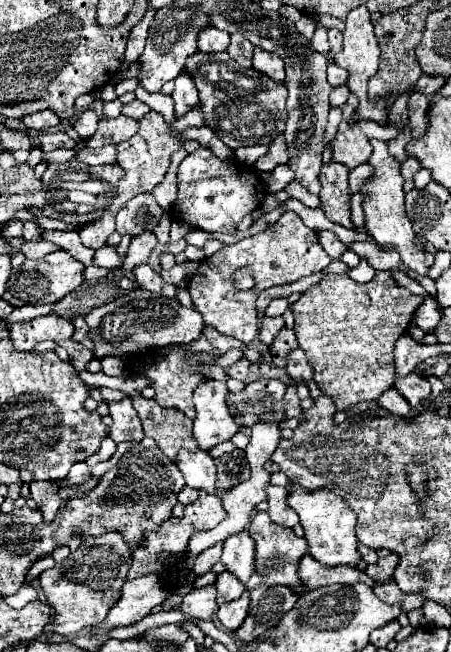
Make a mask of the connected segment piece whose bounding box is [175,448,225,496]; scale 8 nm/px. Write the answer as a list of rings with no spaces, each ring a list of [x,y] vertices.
[[[179,450],[175,464],[181,470],[185,484],[197,490],[207,490],[209,494],[223,496],[223,490],[215,490],[215,462],[203,450]]]

